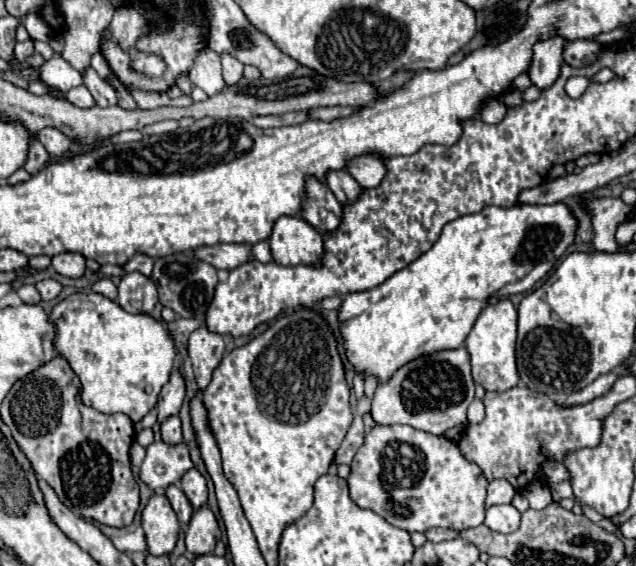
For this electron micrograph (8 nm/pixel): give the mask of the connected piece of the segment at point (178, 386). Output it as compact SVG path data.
M174 370L172 376L170 376L170 382L162 388L160 392L160 400L158 400L158 424L154 424L152 430L156 434L156 440L160 438L160 424L172 416L172 414L178 414L180 406L182 406L182 400L186 396L186 382L184 382L184 376L180 374L180 370Z

